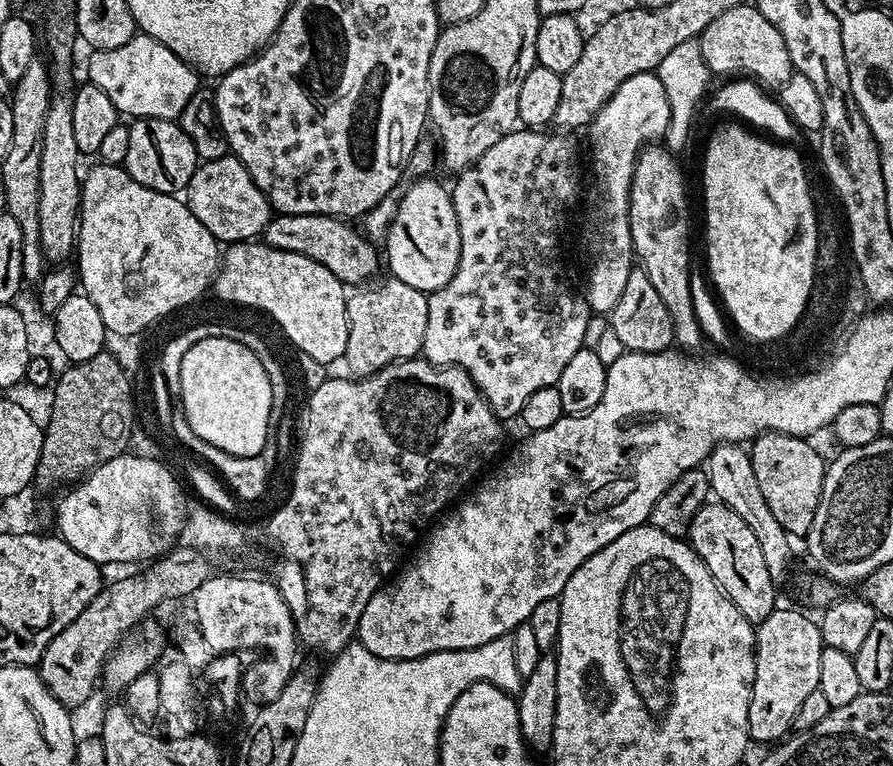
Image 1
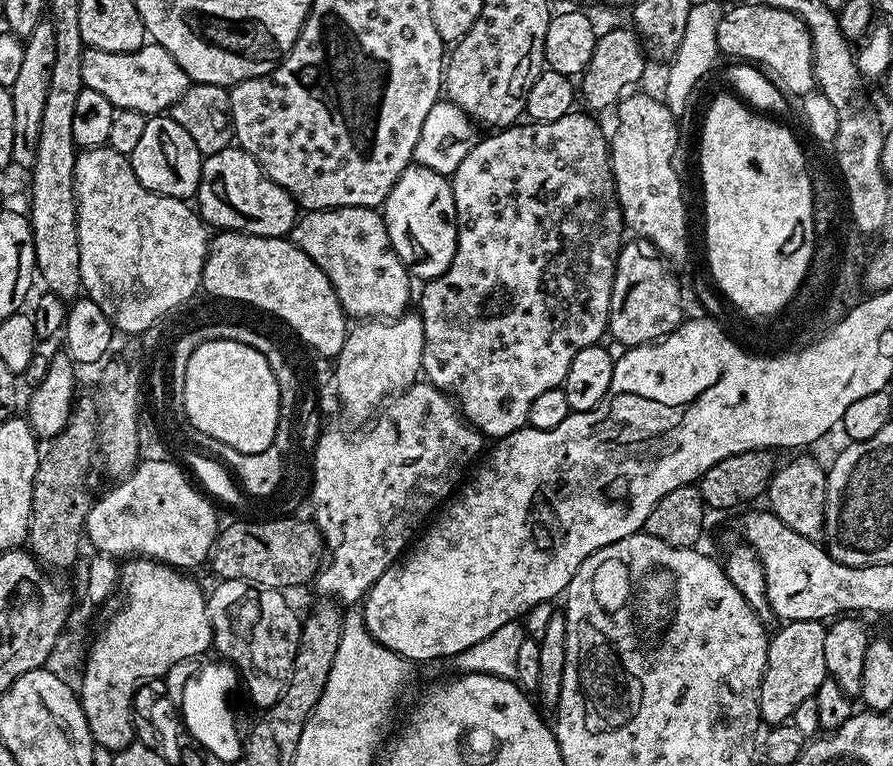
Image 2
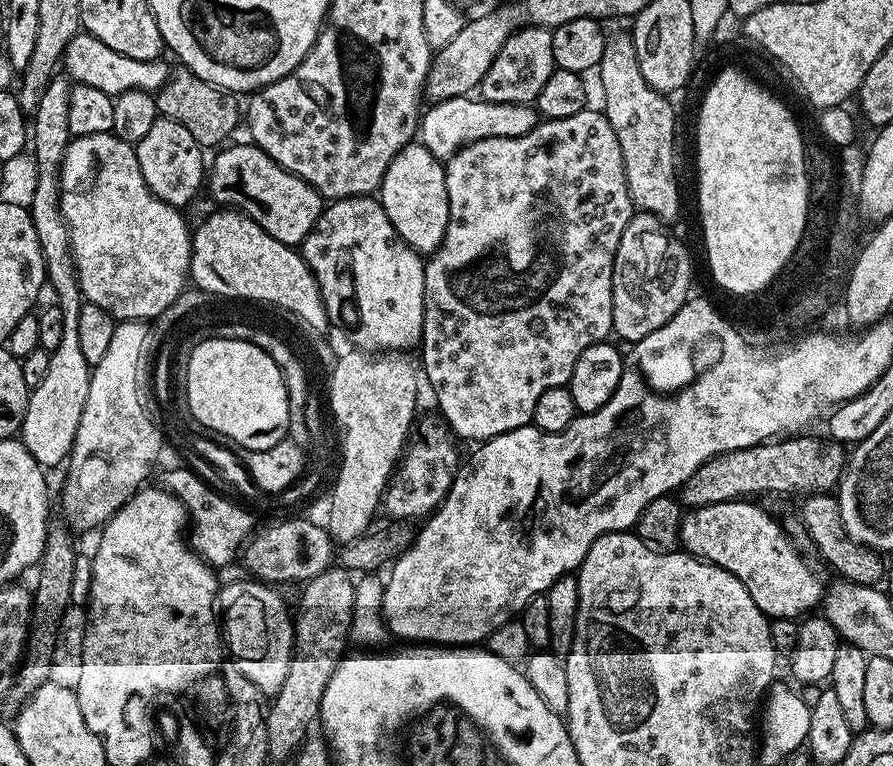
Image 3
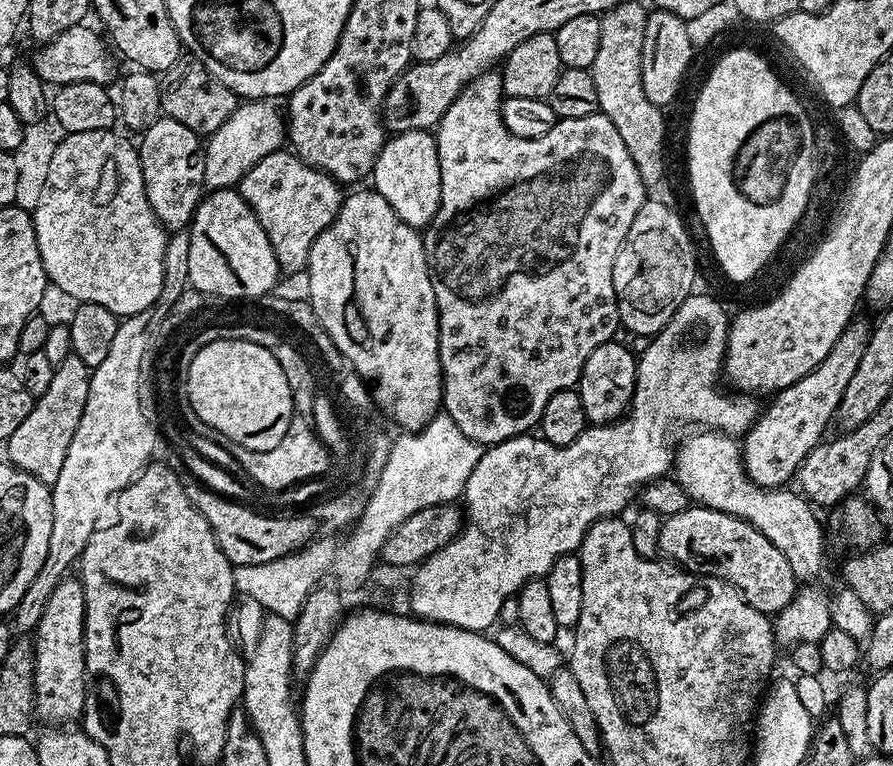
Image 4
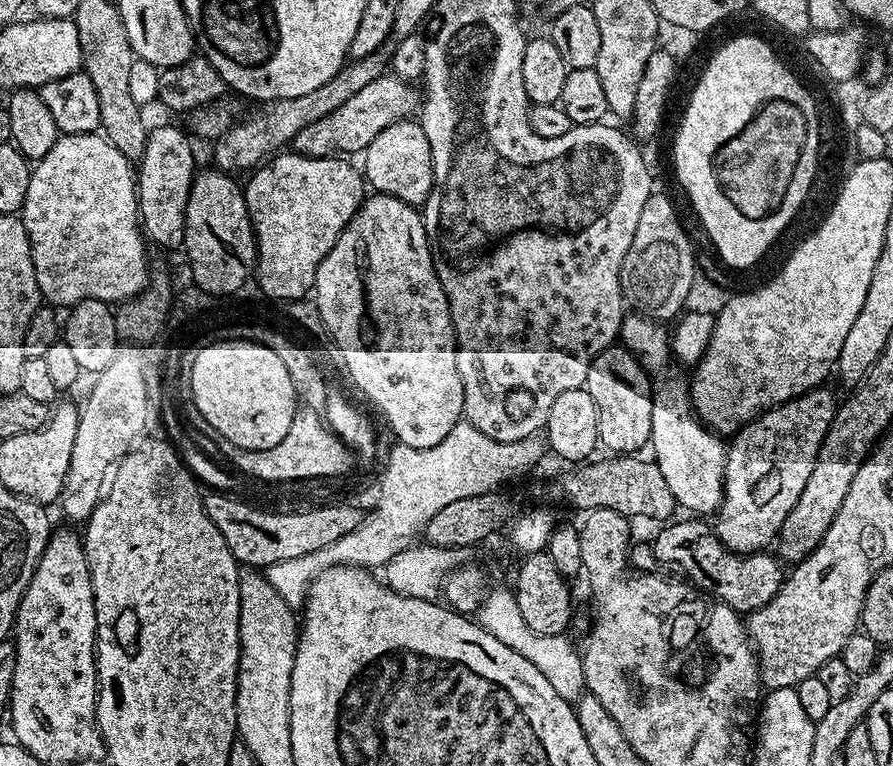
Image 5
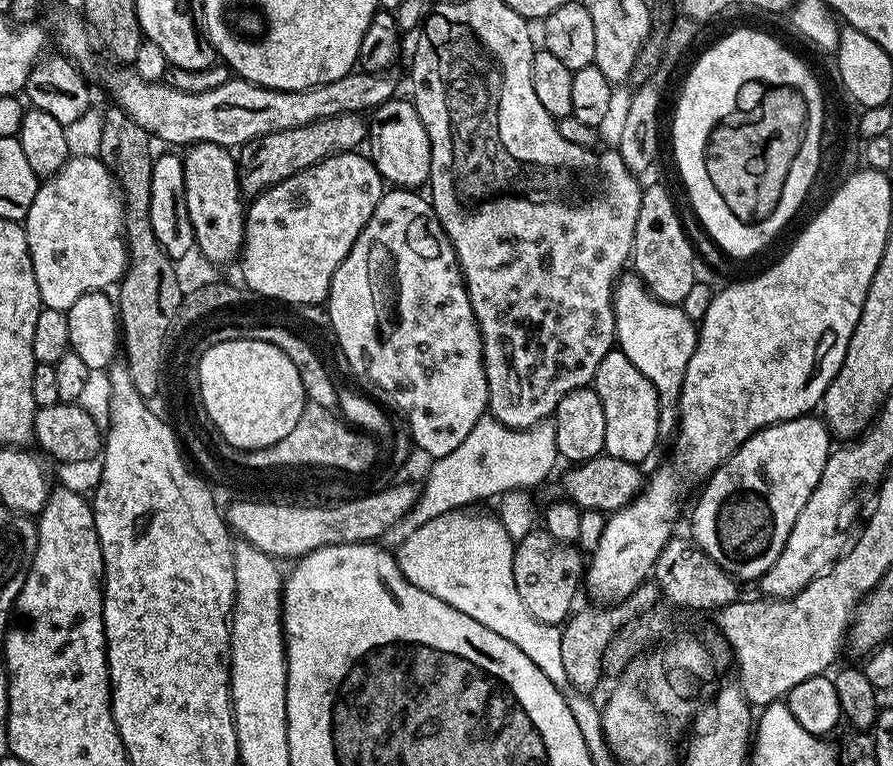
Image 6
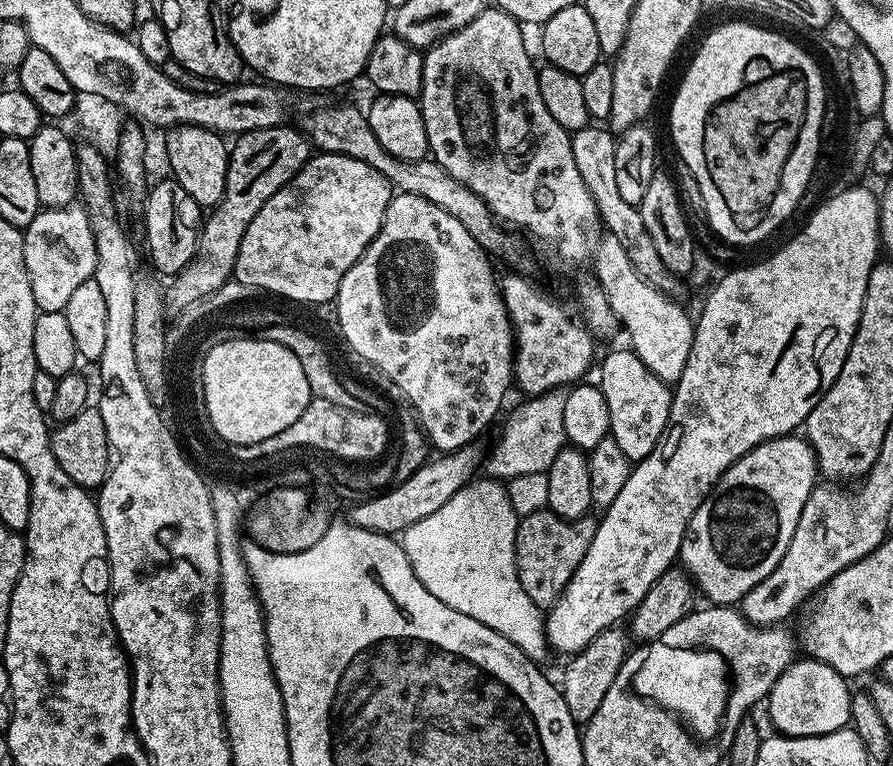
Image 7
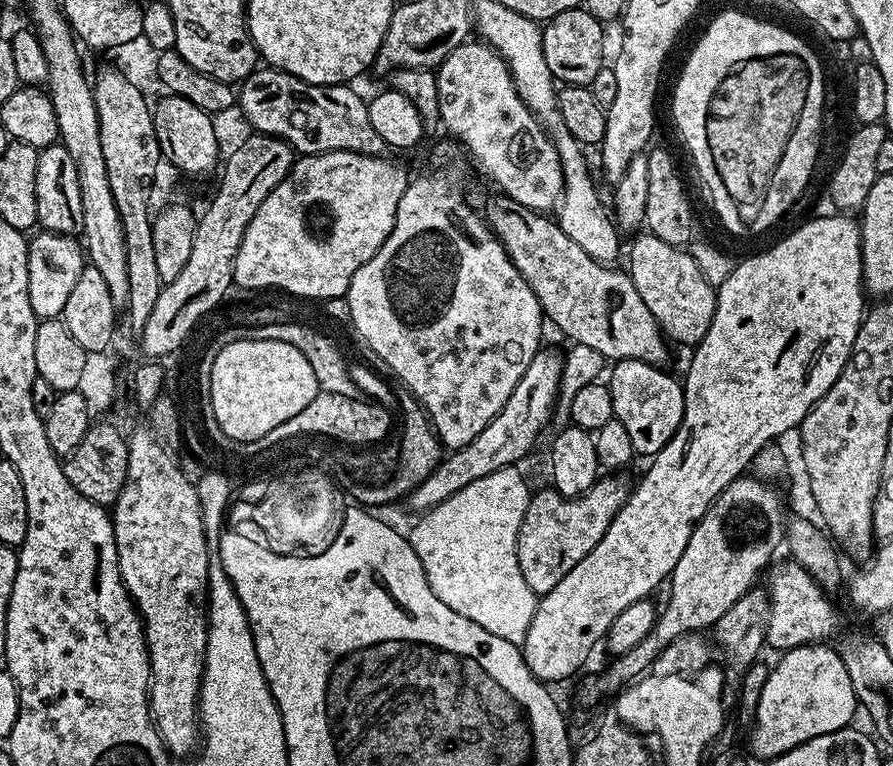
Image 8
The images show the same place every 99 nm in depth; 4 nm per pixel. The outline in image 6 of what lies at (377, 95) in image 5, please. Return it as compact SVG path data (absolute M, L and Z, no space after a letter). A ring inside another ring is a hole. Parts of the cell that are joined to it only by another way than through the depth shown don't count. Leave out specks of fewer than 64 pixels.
M351 112L350 114L338 114L334 118L326 118L325 120L316 120L313 124L307 124L306 126L298 126L294 130L278 130L274 134L266 134L265 136L259 136L258 138L254 138L248 144L243 145L239 149L238 152L238 164L239 164L239 174L240 174L240 190L241 193L245 197L252 198L255 197L257 194L265 192L267 188L270 186L277 184L278 182L285 180L286 178L290 178L294 175L295 172L301 172L302 170L306 170L310 166L314 166L319 160L325 160L328 156L337 156L340 152L355 152L361 146L360 143L365 143L366 137L369 135L370 128L369 125L366 123L365 117L363 115Z

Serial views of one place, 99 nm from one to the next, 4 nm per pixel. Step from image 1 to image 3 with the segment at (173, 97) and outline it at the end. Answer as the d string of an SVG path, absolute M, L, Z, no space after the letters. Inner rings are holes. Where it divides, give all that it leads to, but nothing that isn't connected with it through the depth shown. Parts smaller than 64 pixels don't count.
M81 34L75 36L66 46L62 68L73 85L94 86L94 90L102 90L102 94L115 98L121 96L126 90L142 90L153 94L157 92L168 81L170 75L170 68L167 68L164 63L163 59L126 58L126 54L118 54L118 50L110 50L106 42Z

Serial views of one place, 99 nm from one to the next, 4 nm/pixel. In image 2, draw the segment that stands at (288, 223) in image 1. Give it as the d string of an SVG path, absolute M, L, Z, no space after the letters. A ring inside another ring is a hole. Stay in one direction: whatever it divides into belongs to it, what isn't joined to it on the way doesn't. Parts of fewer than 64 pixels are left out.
M327 208L317 212L305 211L292 228L290 239L324 271L349 317L392 318L405 311L410 273L396 257L396 251L388 241L384 217L377 209ZM368 248L380 248L380 268L388 272L388 276L384 276L380 296L368 296L368 292L364 292L364 252L368 252ZM372 300L380 300L380 304L372 304Z

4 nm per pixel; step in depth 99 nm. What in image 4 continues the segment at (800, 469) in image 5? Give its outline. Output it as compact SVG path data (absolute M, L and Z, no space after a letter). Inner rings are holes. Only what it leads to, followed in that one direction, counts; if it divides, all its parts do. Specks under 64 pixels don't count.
M854 318L848 324L847 330L834 342L834 350L822 358L822 362L806 378L786 386L781 392L775 393L771 397L772 405L768 409L761 411L756 417L756 423L743 433L742 455L744 458L744 470L759 488L779 488L787 485L795 477L800 464L814 450L814 446L821 443L824 431L828 428L828 423L833 423L838 406L842 402L842 394L846 394L846 386L850 386L850 378L854 378L854 370L858 370L858 362L862 362L862 354L868 345L870 335L870 324L861 318Z

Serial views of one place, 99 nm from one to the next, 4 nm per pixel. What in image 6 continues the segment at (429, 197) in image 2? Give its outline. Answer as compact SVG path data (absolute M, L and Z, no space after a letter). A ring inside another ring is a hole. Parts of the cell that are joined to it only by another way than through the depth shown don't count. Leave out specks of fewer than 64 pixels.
M393 98L385 104L379 104L370 116L370 159L380 171L389 185L400 190L416 190L429 183L430 174L430 138L426 134L426 126L422 126L422 118L418 118L418 110L411 99Z

